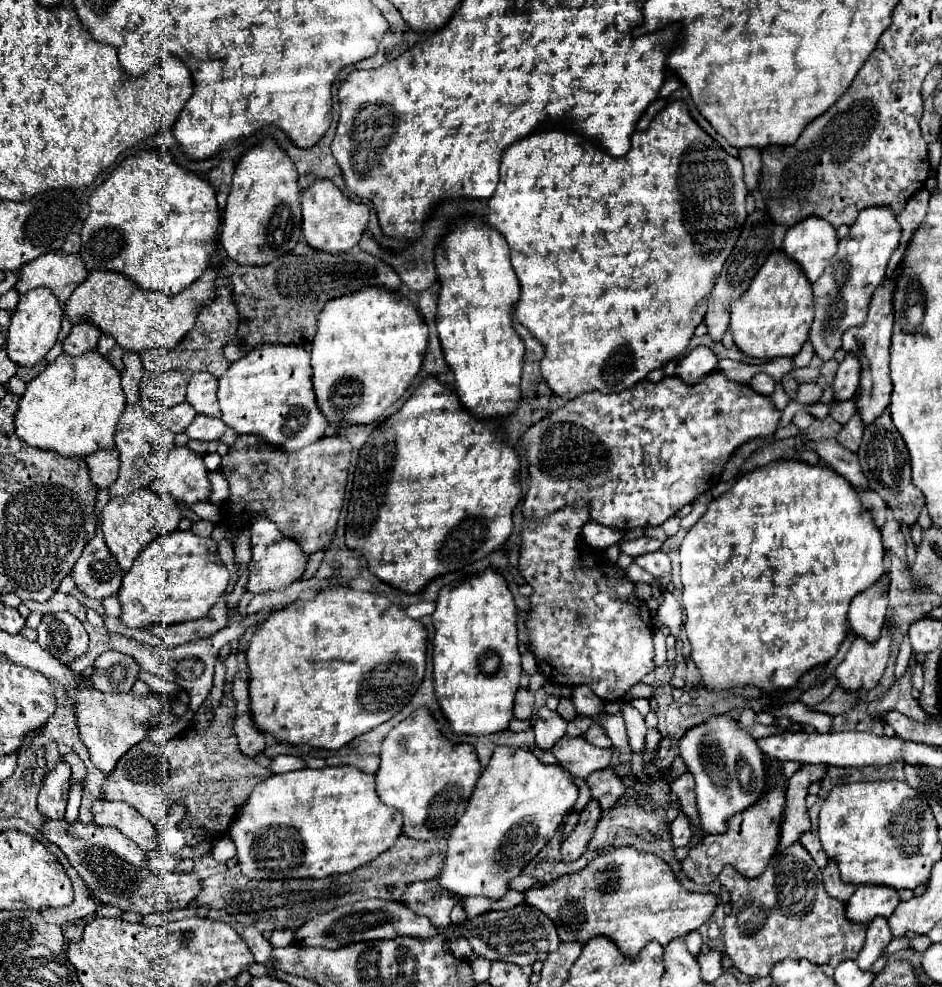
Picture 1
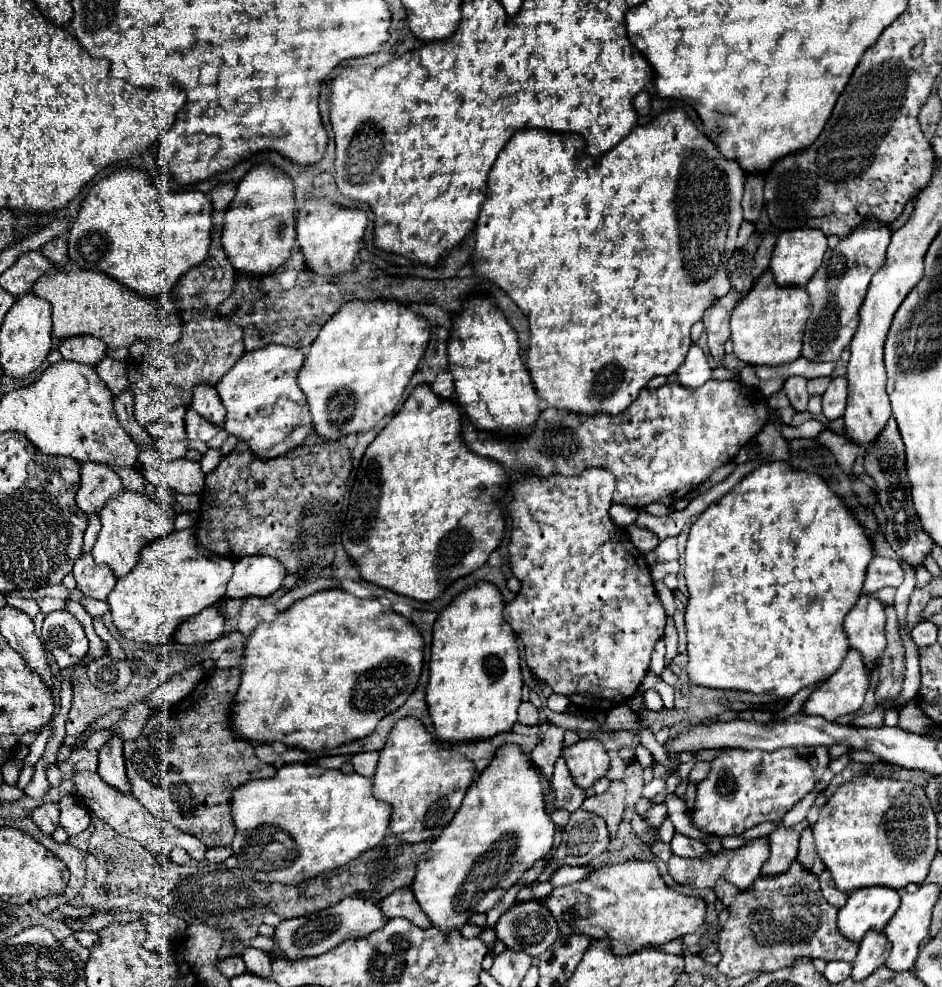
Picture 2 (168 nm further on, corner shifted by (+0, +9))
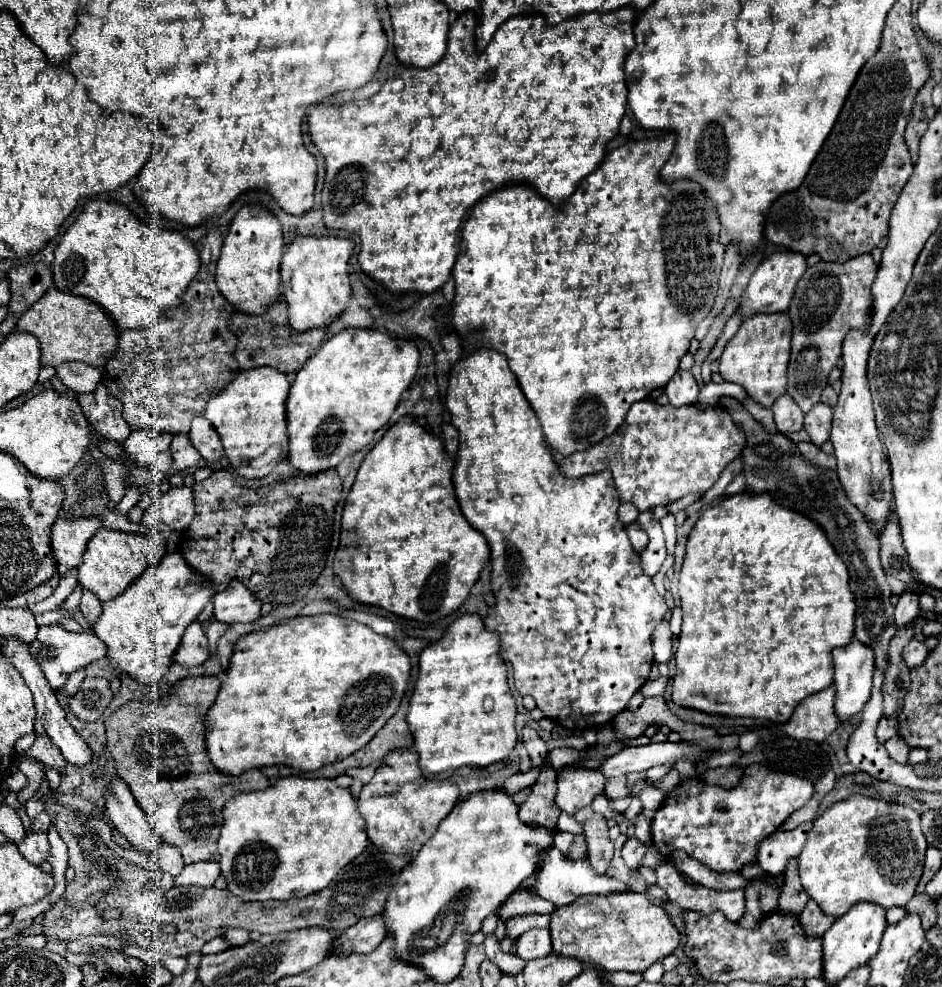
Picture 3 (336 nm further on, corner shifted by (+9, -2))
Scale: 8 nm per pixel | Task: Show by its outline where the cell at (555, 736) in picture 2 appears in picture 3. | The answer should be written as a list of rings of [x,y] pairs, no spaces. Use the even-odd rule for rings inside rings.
[[[543,768],[537,784],[531,788],[531,794],[519,804],[519,818],[525,824],[537,824],[557,832],[557,818],[561,810],[555,804],[555,776],[553,768]]]

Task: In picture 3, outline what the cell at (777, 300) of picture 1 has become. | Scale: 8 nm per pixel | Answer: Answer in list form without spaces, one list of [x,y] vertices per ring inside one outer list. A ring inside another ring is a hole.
[[[785,312],[775,314],[755,314],[747,318],[737,334],[727,342],[719,358],[719,374],[727,382],[735,382],[745,388],[747,396],[765,408],[787,390],[787,362],[791,346],[791,322]]]

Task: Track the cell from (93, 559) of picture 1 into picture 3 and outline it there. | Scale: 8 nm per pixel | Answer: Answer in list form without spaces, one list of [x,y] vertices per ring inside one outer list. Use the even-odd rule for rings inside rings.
[[[89,590],[83,592],[79,608],[81,608],[81,614],[85,616],[87,624],[93,624],[99,618],[99,614],[101,614],[101,602],[99,602],[99,598],[95,594],[91,594]]]

